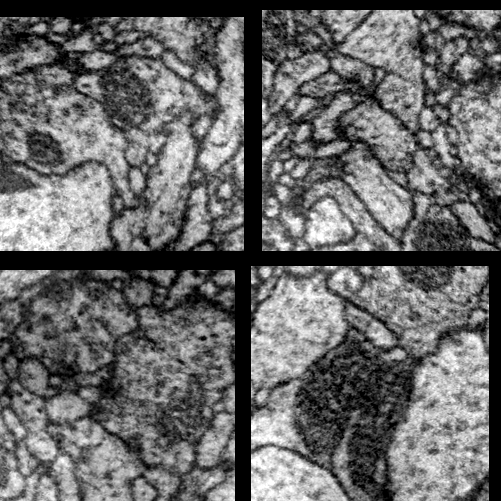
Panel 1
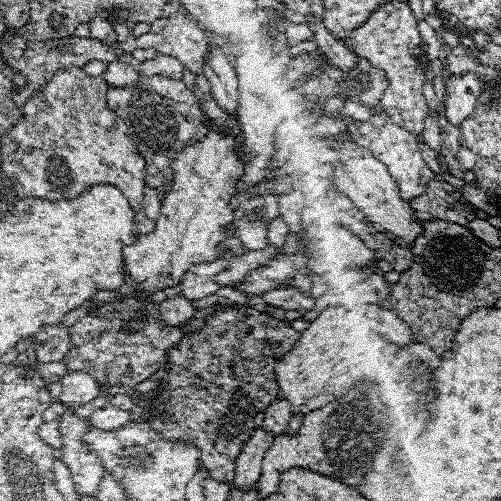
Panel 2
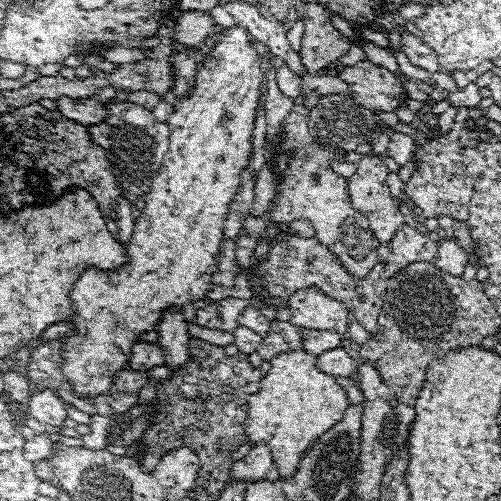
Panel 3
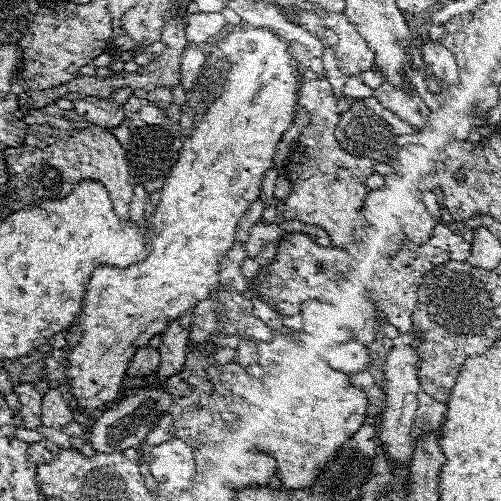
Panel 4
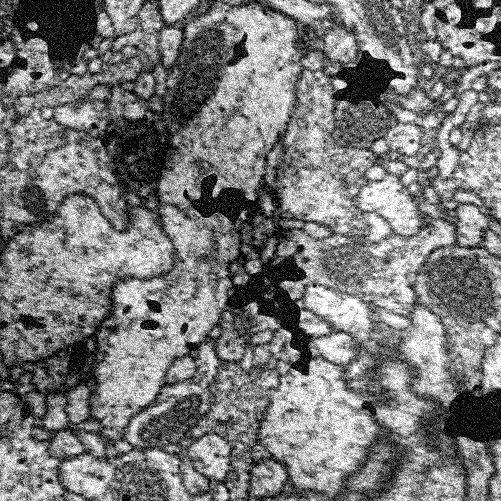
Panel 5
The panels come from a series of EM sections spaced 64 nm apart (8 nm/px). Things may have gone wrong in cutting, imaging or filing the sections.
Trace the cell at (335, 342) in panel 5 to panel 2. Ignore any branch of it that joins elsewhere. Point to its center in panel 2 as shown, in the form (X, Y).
(381, 321)

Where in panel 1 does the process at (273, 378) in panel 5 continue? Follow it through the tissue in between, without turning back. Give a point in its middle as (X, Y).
(168, 376)

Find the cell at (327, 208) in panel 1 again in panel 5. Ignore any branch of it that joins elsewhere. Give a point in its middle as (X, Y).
(344, 311)

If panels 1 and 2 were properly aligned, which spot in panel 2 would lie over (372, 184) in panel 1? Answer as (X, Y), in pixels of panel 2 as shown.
(386, 207)

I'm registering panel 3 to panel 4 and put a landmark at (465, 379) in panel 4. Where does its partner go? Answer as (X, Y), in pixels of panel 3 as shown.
(430, 381)

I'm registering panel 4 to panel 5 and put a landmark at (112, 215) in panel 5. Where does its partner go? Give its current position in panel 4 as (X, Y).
(117, 199)

